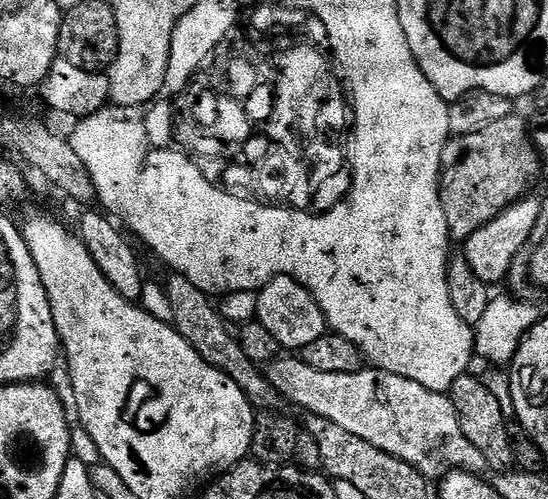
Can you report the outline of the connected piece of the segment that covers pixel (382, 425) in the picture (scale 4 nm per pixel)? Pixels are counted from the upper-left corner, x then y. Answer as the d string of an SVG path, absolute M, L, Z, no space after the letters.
M285 354L272 360L264 369L263 375L271 382L271 386L282 401L290 400L295 407L302 408L305 414L327 418L327 422L341 426L343 430L347 430L347 434L355 434L355 438L363 438L363 442L371 442L371 446L407 462L419 475L430 482L440 481L447 473L454 470L474 474L486 471L487 465L483 454L479 454L479 450L475 450L475 446L467 442L459 426L455 406L446 393L427 390L419 386L419 382L411 382L411 378L399 378L399 374L387 374L372 366L365 366L359 372L347 374L323 374L323 370L315 370L312 366L307 366L307 362L303 362L293 354Z

